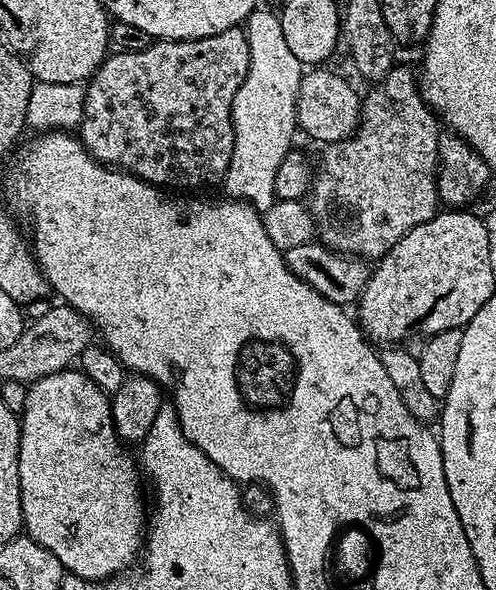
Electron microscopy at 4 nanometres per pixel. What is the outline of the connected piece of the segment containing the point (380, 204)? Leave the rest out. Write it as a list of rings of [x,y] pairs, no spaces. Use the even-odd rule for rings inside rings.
[[[393,64],[392,70],[369,89],[372,90],[363,94],[360,103],[360,124],[355,133],[323,146],[324,154],[320,157],[320,165],[318,161],[318,172],[306,204],[312,210],[314,233],[321,245],[350,257],[379,259],[388,254],[398,239],[438,212],[436,160],[441,130],[436,129],[437,114],[429,109],[420,94],[417,74],[413,70],[411,73],[406,66]]]

